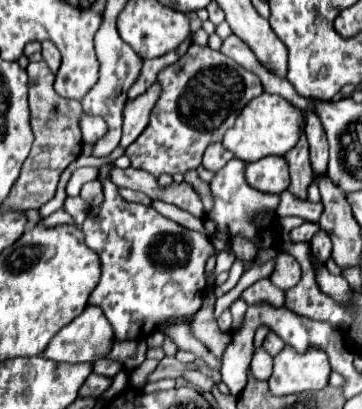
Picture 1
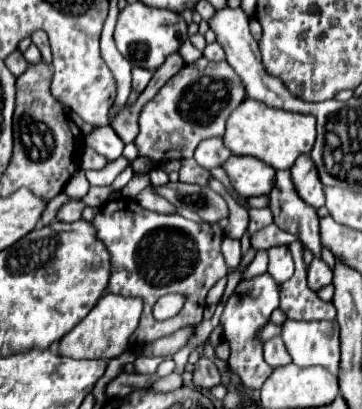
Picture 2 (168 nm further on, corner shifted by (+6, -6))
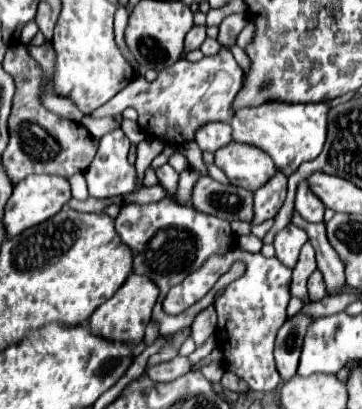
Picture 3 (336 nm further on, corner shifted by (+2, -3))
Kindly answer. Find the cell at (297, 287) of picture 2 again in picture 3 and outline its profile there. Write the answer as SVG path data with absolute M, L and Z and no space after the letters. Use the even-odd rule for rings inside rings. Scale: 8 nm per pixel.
M306 243L300 251L300 257L292 269L292 287L290 287L290 293L294 297L300 297L304 299L306 303L308 301L308 291L306 291L306 281L308 281L308 275L312 275L316 271L316 259L314 259L314 247L310 243Z

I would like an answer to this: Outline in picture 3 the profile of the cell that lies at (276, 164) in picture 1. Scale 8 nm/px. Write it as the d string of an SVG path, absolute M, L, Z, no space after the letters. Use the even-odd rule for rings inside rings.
M234 141L214 153L214 163L226 173L232 185L250 191L260 189L276 173L272 159L264 151Z

